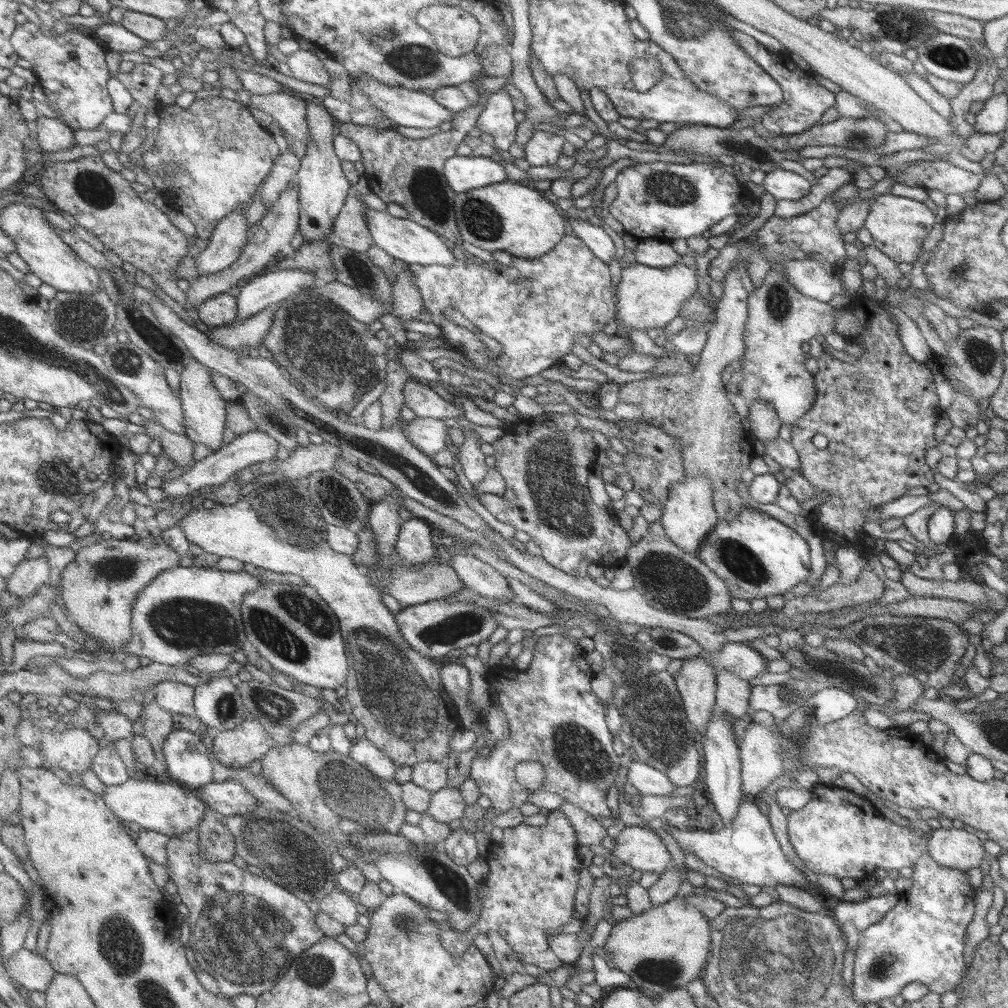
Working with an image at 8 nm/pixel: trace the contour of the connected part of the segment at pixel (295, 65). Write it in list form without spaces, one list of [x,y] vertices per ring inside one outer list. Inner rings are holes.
[[[300,50],[289,56],[289,65],[293,75],[299,81],[326,87],[332,84],[332,74],[315,53]]]

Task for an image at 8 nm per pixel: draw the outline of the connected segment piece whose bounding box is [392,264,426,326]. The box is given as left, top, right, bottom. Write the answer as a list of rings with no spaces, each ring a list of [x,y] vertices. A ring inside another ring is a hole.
[[[408,264],[406,268],[397,272],[398,281],[395,284],[395,311],[393,316],[404,322],[419,320],[419,314],[426,308],[423,294],[413,277],[413,270]]]

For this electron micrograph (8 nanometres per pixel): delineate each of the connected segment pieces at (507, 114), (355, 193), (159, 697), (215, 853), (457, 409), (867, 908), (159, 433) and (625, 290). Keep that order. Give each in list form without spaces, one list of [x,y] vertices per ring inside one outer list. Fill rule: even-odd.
[[[498,90],[488,98],[488,103],[480,117],[476,119],[476,127],[481,134],[492,136],[496,149],[502,152],[509,150],[515,142],[518,122],[514,118],[514,104],[506,90]]]
[[[363,176],[353,185],[347,204],[336,220],[334,233],[328,237],[335,245],[356,252],[369,252],[375,245],[375,238],[368,224],[370,208],[364,202],[364,196],[373,192],[371,181]]]
[[[164,681],[156,685],[156,704],[172,714],[195,716],[197,687],[181,682]]]
[[[210,805],[208,808],[207,815],[198,826],[201,832],[200,852],[207,861],[230,862],[237,855],[236,835],[233,835],[221,818],[218,818],[217,811],[214,811]]]
[[[411,379],[406,385],[406,404],[420,418],[458,418],[465,414],[461,403],[448,402],[430,383]]]
[[[887,891],[878,897],[868,897],[859,901],[832,901],[830,913],[840,927],[851,922],[861,932],[871,924],[878,922],[891,908],[896,906],[900,895],[896,891]]]
[[[146,419],[144,428],[153,439],[164,446],[164,454],[174,460],[176,466],[185,467],[185,470],[190,470],[194,466],[196,443],[187,434],[176,434],[157,420],[151,419]]]
[[[682,260],[668,268],[650,268],[635,263],[622,268],[621,275],[616,293],[618,298],[616,320],[622,320],[629,335],[632,329],[644,332],[649,328],[664,330],[667,324],[679,315],[685,302],[699,290],[695,271],[684,265]]]

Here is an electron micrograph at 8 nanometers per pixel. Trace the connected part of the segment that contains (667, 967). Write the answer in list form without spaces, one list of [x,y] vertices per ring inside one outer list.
[[[682,897],[653,906],[642,914],[632,914],[630,918],[618,921],[611,930],[604,948],[612,955],[616,969],[632,977],[638,990],[648,996],[659,997],[672,988],[685,988],[702,974],[711,951],[711,924],[706,916],[690,906]]]

